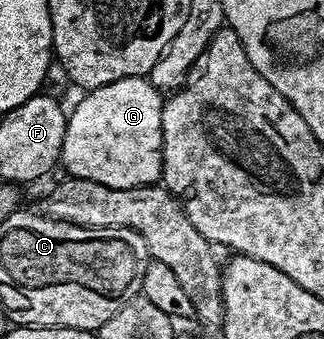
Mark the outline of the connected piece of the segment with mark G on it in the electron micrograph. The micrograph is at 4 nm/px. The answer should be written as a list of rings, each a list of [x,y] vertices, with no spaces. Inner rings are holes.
[[[138,75],[137,77],[125,77],[121,81],[113,81],[109,85],[101,85],[97,89],[87,91],[84,96],[84,99],[81,100],[75,108],[70,108],[69,114],[67,116],[67,128],[65,129],[65,141],[63,142],[63,154],[61,156],[61,167],[64,167],[64,169],[67,170],[66,174],[72,179],[88,179],[89,181],[97,181],[101,185],[109,185],[113,189],[133,189],[134,187],[144,187],[150,183],[158,184],[163,173],[163,130],[161,129],[161,117],[163,116],[163,104],[165,99],[161,92],[159,92],[159,90],[157,90],[157,88],[151,84],[150,78],[141,75]]]

